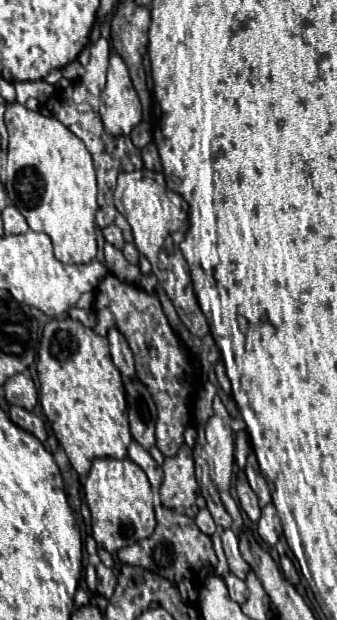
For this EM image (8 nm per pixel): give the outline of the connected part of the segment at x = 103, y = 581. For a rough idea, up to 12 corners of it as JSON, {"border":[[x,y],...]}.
{"border":[[97,564],[97,588],[111,598],[117,576],[105,564]]}

